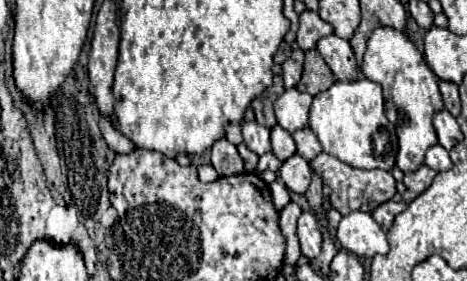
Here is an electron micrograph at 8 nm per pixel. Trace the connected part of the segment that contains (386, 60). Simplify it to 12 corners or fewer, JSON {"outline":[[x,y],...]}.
{"outline":[[403,31],[371,33],[361,73],[383,87],[397,167],[437,145],[437,75]]}

